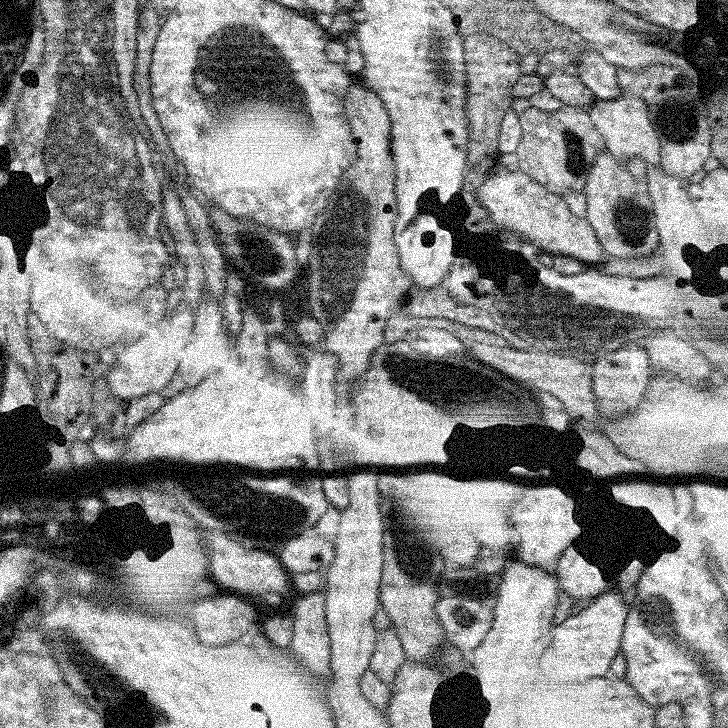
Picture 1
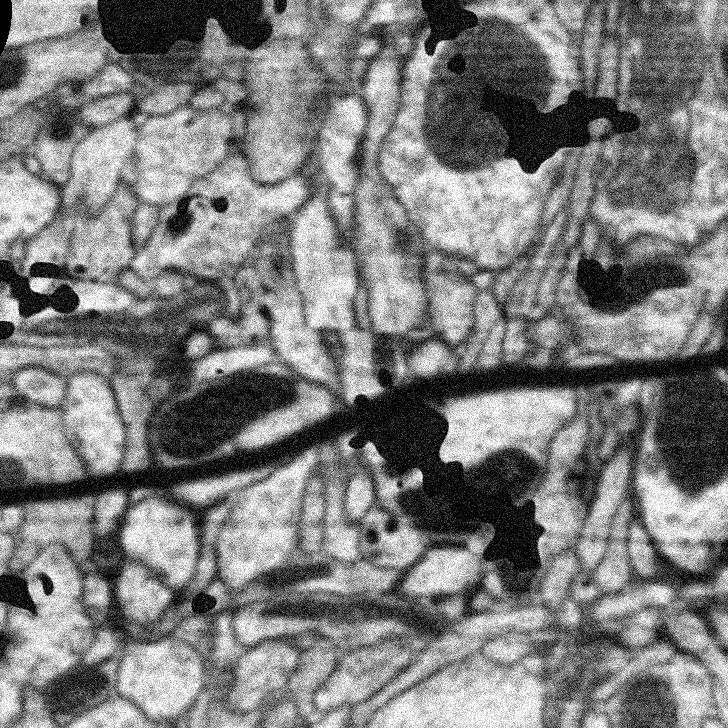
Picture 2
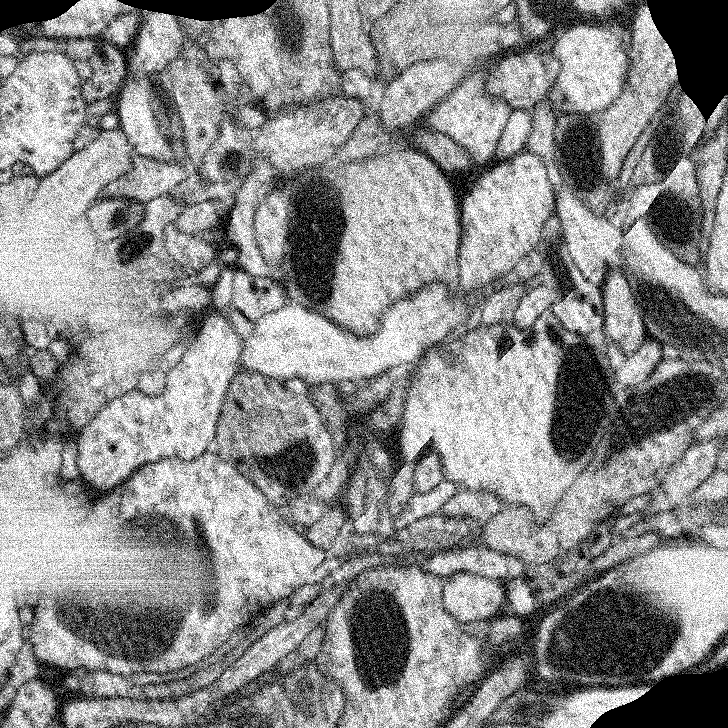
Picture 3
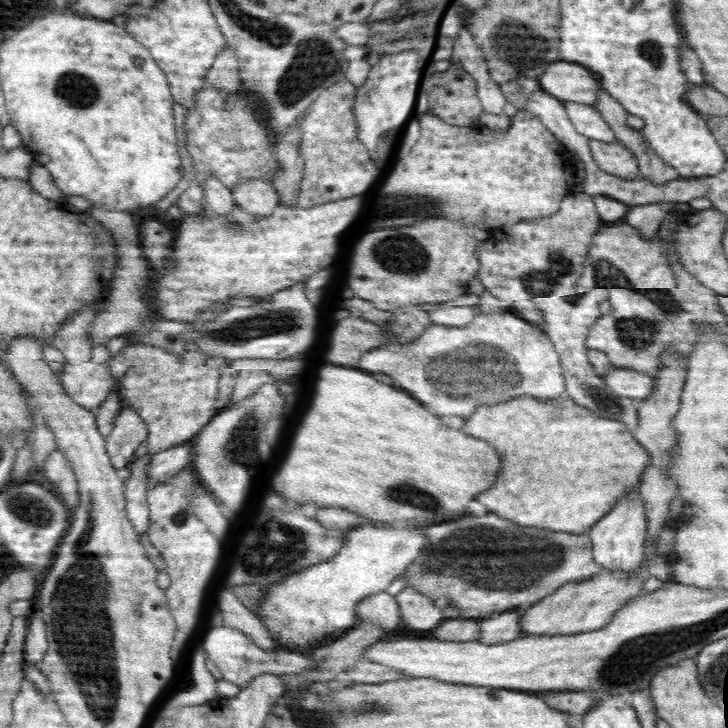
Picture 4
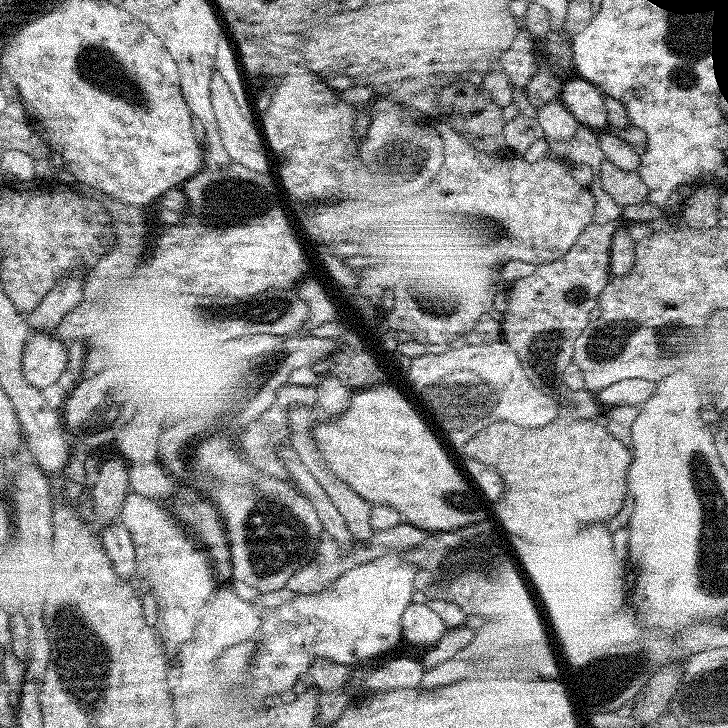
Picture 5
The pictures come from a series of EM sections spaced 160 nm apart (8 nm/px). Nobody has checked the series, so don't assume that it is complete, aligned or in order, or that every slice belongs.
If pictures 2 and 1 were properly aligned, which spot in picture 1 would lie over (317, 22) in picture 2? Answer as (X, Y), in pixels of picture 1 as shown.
(427, 24)

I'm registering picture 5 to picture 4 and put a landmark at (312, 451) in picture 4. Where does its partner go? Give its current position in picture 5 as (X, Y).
(359, 464)

